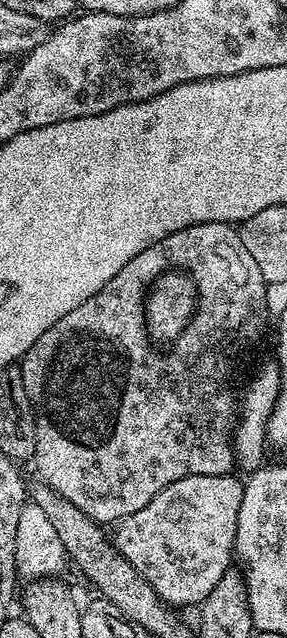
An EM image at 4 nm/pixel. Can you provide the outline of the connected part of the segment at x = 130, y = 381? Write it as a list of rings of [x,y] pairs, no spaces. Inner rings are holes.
[[[218,221],[185,227],[153,243],[153,247],[145,247],[145,251],[141,251],[137,259],[129,259],[129,263],[125,263],[125,267],[121,267],[121,271],[117,271],[117,275],[113,275],[113,279],[109,279],[109,283],[105,283],[105,287],[101,287],[97,295],[85,299],[81,307],[57,319],[57,323],[53,323],[53,327],[49,327],[49,331],[45,331],[45,335],[41,335],[41,339],[37,339],[37,343],[33,343],[33,347],[29,347],[29,351],[24,355],[21,362],[24,385],[32,401],[36,417],[36,449],[33,456],[35,469],[43,476],[40,477],[42,484],[49,486],[58,496],[69,500],[74,507],[79,507],[89,519],[100,523],[108,523],[107,521],[118,523],[123,518],[133,515],[133,511],[141,511],[141,507],[145,507],[149,499],[165,491],[169,483],[177,483],[177,479],[189,475],[228,475],[236,468],[235,446],[232,441],[237,420],[237,393],[227,389],[231,385],[231,357],[237,356],[246,345],[253,344],[266,331],[267,320],[269,320],[267,280],[261,275],[253,255],[249,255],[249,251],[242,248],[239,230],[234,224]],[[176,271],[186,273],[191,278],[191,282],[195,284],[197,308],[183,334],[177,340],[170,342],[168,349],[171,350],[168,353],[158,353],[155,350],[158,348],[153,344],[147,332],[145,298],[149,293],[151,282],[156,281],[163,273]]]

